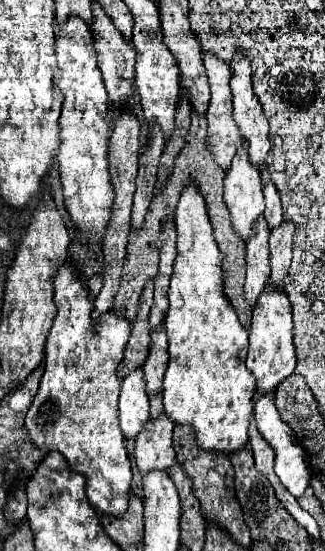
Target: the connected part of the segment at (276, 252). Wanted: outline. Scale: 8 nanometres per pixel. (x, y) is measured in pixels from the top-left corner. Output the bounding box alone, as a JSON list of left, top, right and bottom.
[270,223,294,289]

